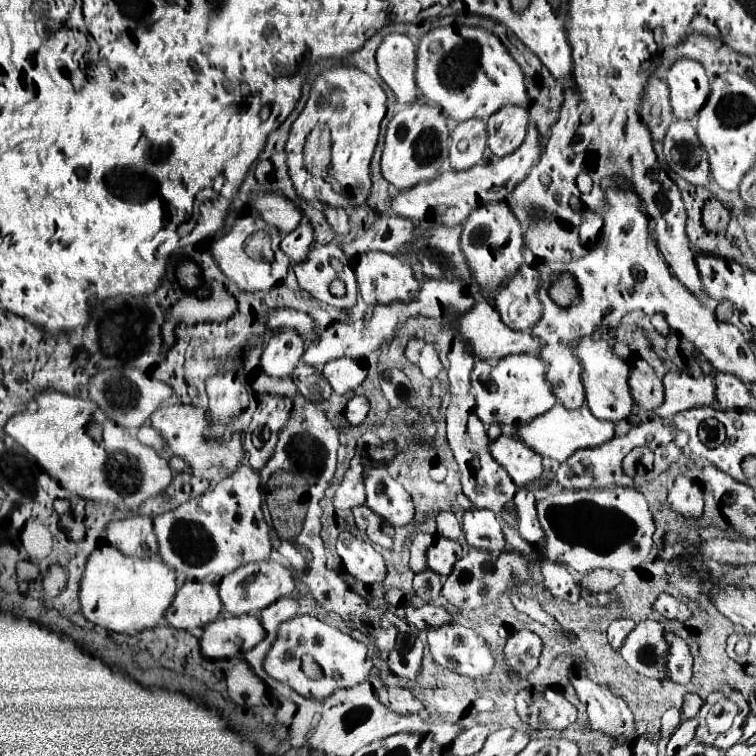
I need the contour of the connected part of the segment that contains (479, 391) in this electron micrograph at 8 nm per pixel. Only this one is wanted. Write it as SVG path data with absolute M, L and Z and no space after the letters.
M527 353L507 355L497 361L475 359L475 367L471 371L471 385L477 399L477 417L481 419L481 423L499 423L503 429L515 423L527 423L547 413L557 401L545 381L543 361Z

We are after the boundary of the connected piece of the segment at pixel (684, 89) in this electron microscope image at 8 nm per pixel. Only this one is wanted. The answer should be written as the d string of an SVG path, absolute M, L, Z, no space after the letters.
M681 57L667 71L671 109L677 119L693 119L707 101L709 79L699 61Z

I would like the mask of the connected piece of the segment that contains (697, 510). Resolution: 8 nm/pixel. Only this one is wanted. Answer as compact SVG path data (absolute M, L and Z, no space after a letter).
M677 477L673 489L669 489L667 501L681 515L699 519L703 513L703 487L699 481L693 481L689 477Z

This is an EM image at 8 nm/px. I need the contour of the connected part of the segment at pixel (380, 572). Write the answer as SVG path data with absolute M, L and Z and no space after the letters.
M339 533L337 553L341 557L343 567L355 579L359 579L367 585L383 581L385 563L383 563L383 557L373 549L371 543L363 543L353 537L345 537L345 533Z

